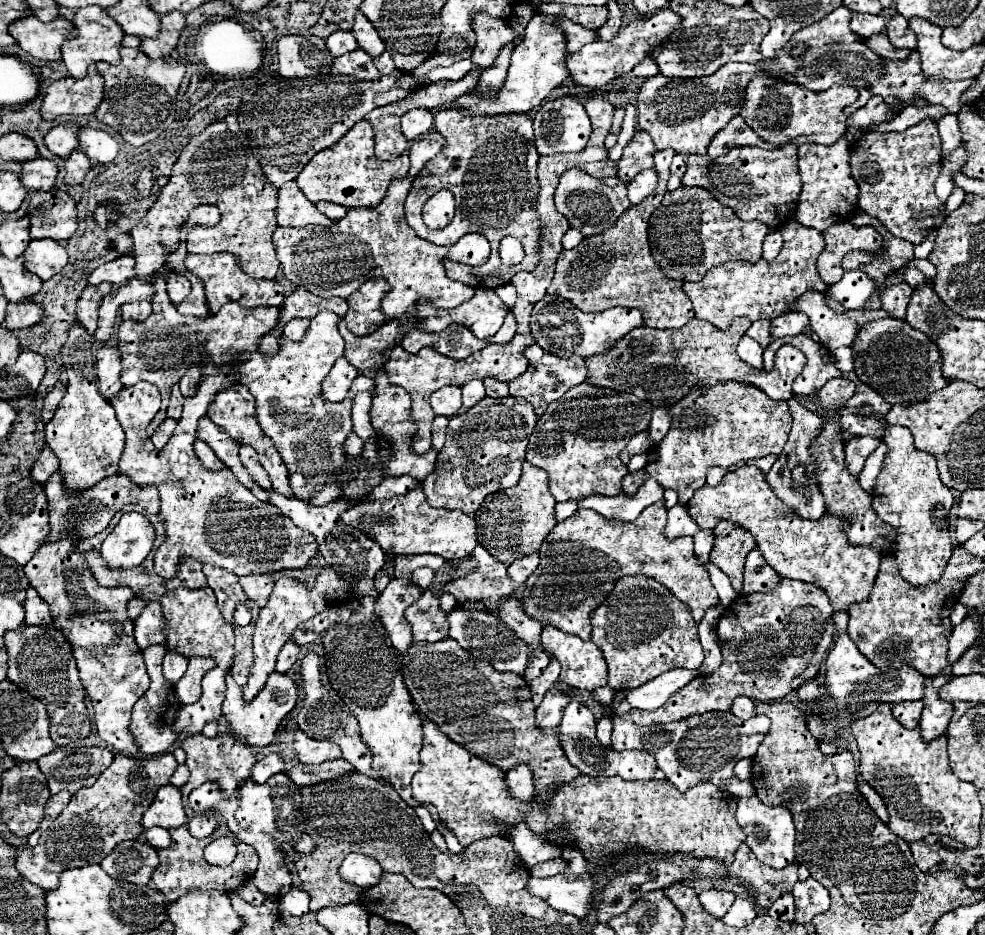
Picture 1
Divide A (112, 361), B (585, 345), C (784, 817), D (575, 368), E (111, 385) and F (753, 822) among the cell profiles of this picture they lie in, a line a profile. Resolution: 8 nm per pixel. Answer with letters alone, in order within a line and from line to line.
A E
B
C F
D

